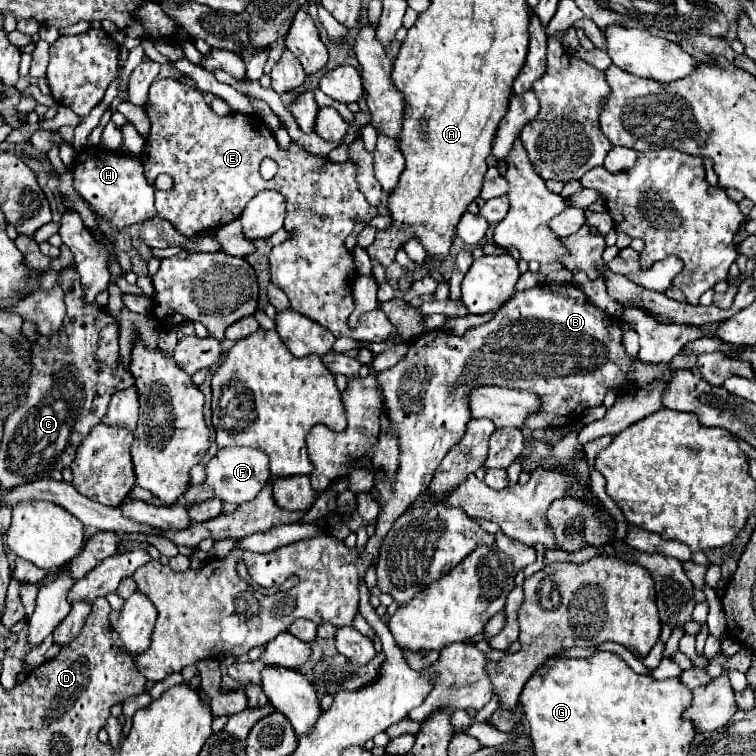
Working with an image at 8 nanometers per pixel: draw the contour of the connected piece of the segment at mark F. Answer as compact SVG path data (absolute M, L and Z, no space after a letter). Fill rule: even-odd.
M224 447L224 449L218 449L218 453L206 465L206 471L208 471L206 483L214 489L216 497L222 499L224 503L238 503L238 505L254 499L254 495L258 495L260 489L270 479L268 455L264 451L250 449L250 447Z

